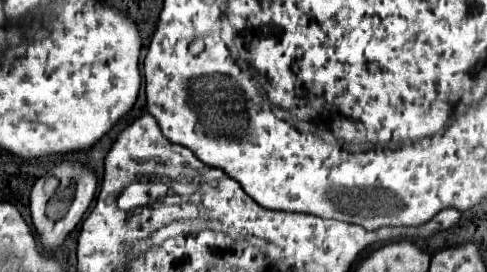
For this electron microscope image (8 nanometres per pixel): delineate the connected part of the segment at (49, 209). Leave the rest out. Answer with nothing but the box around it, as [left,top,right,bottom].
[30,162,96,252]

